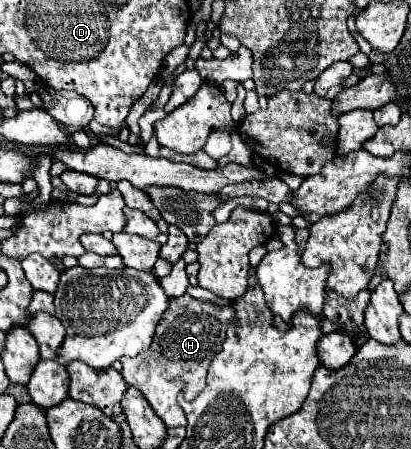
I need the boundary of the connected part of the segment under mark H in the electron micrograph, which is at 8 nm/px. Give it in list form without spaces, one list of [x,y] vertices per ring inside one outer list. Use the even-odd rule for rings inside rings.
[[[188,293],[172,297],[168,311],[162,315],[156,325],[152,345],[136,357],[120,359],[124,369],[122,377],[128,385],[140,389],[158,417],[166,427],[178,427],[186,423],[186,415],[180,409],[176,395],[182,391],[186,400],[193,400],[206,386],[206,373],[212,363],[212,357],[222,351],[228,325],[236,319],[232,305],[214,305],[190,297]]]

